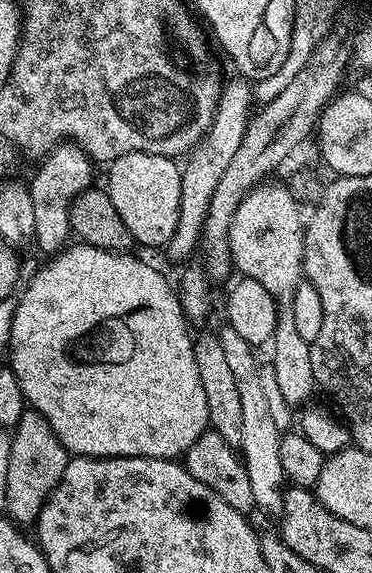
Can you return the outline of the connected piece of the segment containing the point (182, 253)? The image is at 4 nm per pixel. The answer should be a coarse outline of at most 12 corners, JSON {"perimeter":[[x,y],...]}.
{"perimeter":[[246,79],[223,84],[208,131],[181,166],[180,219],[164,246],[199,248],[208,203],[244,140],[256,102]]}

